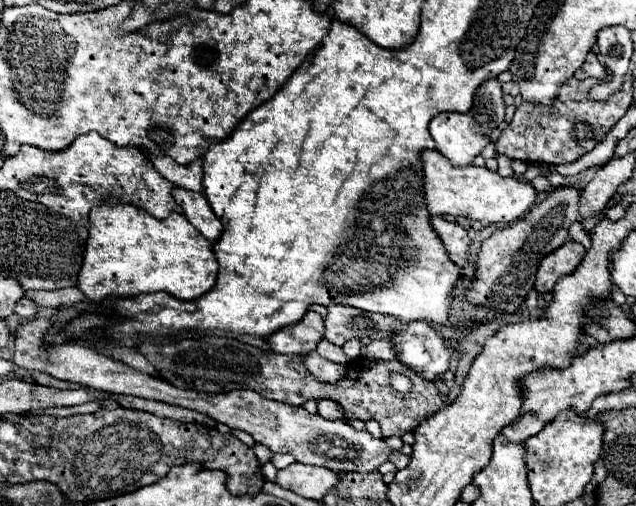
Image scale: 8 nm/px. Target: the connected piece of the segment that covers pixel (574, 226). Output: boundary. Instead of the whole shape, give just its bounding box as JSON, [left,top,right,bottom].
[569,222,591,250]

